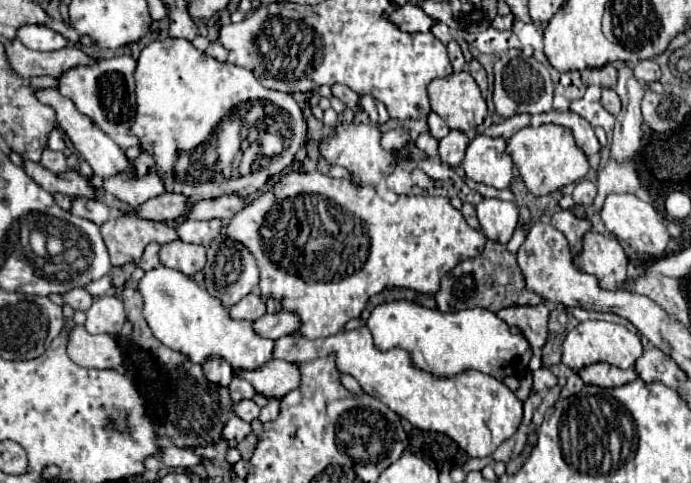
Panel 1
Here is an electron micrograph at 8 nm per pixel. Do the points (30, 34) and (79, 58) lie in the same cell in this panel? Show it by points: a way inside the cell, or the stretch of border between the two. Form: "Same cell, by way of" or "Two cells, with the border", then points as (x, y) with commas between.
Two cells, with the border (17, 38), (25, 47), (27, 47), (27, 49), (32, 49), (33, 51), (58, 51), (64, 49), (68, 44)

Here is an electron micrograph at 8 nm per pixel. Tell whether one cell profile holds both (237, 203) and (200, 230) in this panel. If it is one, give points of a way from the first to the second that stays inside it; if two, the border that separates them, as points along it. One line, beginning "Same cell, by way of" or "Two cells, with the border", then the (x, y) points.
Two cells, with the border (186, 218), (191, 218), (194, 220), (211, 220), (216, 218), (220, 219), (222, 222), (220, 234)

